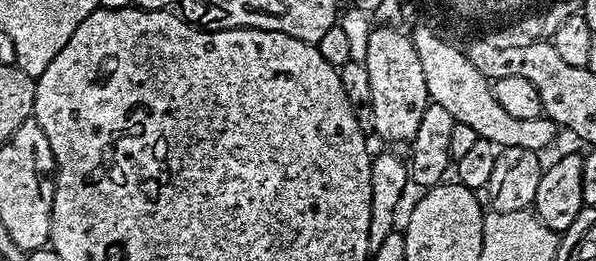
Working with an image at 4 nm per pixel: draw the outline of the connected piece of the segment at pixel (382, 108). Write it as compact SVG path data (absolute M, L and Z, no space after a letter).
M377 26L369 33L364 68L370 73L372 131L388 143L411 144L430 102L425 74L411 38L395 26Z

